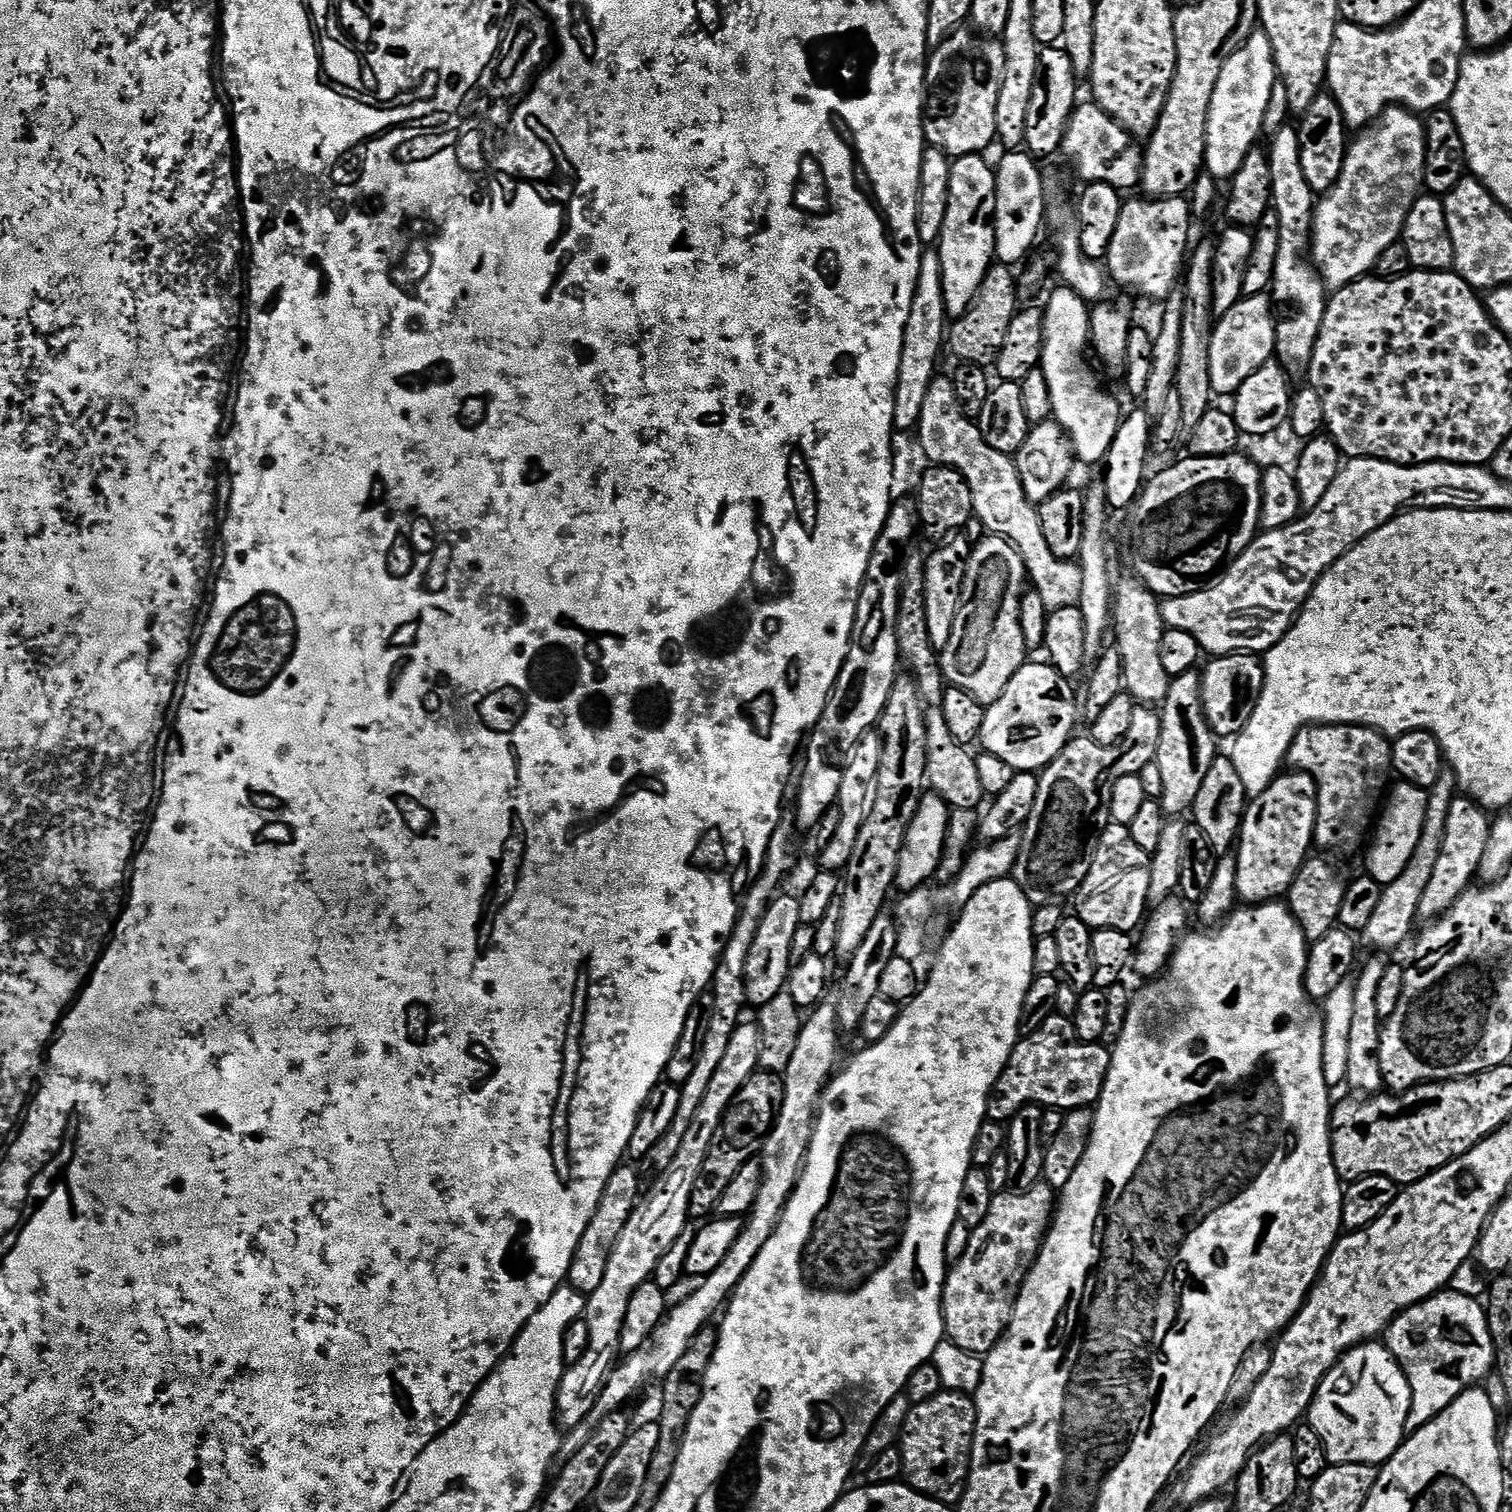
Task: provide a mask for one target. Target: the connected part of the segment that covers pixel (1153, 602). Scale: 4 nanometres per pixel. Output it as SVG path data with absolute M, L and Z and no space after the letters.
M1135 574L1115 581L1110 623L1114 632L1116 628L1114 647L1121 655L1123 691L1140 706L1163 705L1173 682L1173 677L1168 676L1166 669L1162 667L1159 652L1166 627L1160 609L1161 603L1161 597L1151 592Z

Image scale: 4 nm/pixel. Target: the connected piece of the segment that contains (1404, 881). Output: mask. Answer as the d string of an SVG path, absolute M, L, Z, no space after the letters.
M1451 770L1441 772L1438 782L1434 782L1434 786L1427 789L1427 793L1426 822L1422 822L1422 838L1418 838L1418 847L1410 857L1406 870L1402 870L1401 876L1394 878L1394 882L1383 885L1382 899L1378 901L1374 915L1362 933L1362 940L1364 939L1372 950L1379 950L1384 954L1388 954L1391 948L1398 947L1408 935L1409 937L1413 935L1412 927L1415 926L1420 916L1422 893L1426 891L1426 885L1429 884L1430 877L1434 874L1438 854L1442 854L1442 842L1446 834L1446 814L1450 814L1450 806L1458 799L1455 774Z

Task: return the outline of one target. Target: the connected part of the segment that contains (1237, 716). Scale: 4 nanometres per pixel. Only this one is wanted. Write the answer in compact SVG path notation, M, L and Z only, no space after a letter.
M1231 652L1228 656L1217 656L1209 661L1208 665L1203 665L1200 677L1204 717L1216 737L1235 738L1246 722L1250 722L1250 714L1254 714L1254 706L1258 706L1262 694L1264 666L1261 657L1247 652Z

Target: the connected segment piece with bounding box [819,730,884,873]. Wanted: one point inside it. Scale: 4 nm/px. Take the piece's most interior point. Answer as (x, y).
(860, 776)

